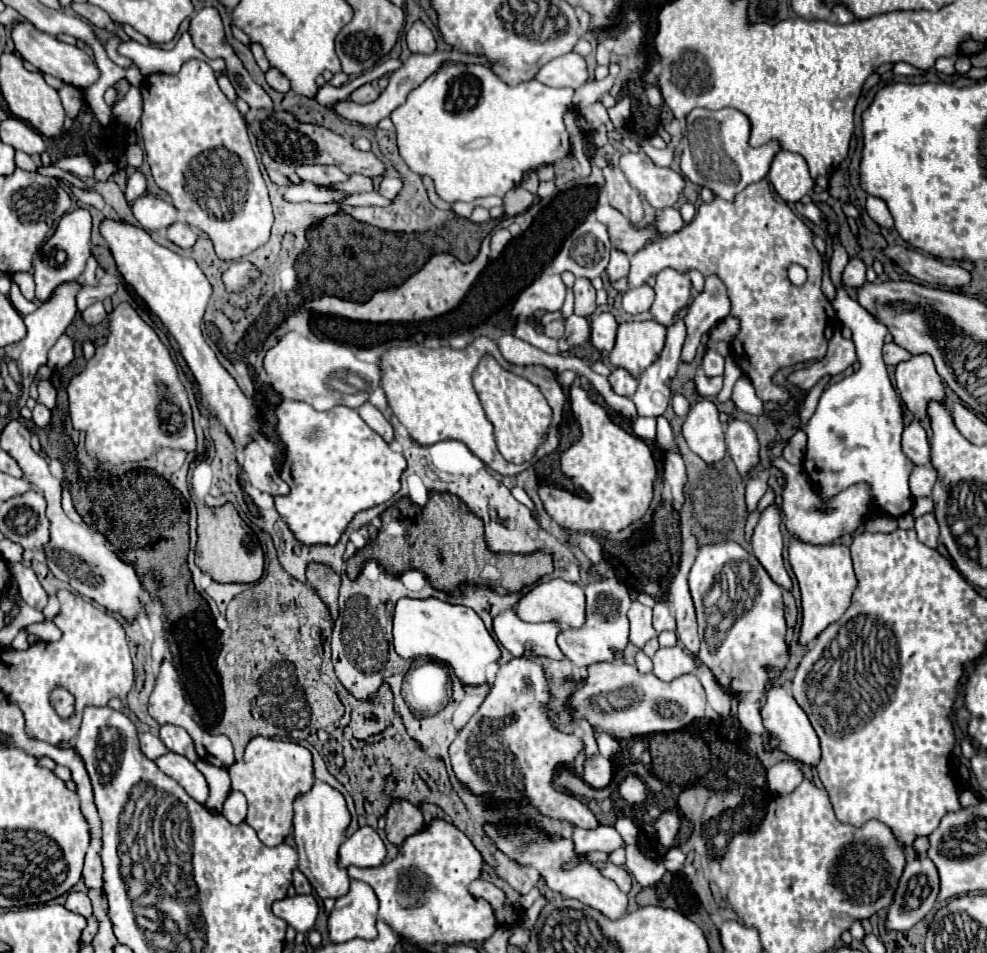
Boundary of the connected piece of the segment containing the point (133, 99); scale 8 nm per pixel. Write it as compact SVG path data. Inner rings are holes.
M132 86L128 96L124 96L124 100L120 100L118 104L118 120L126 128L134 128L140 116L142 116L142 94L138 86Z

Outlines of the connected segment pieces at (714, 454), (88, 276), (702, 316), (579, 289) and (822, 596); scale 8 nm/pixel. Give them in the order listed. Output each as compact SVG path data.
M700 400L692 404L686 416L682 434L694 454L698 454L706 464L714 464L726 456L724 426L718 420L718 410L714 402Z
M91 255L87 261L86 268L78 281L85 283L87 286L96 286L96 284L98 284L98 280L96 280L95 272L98 266L98 262Z
M706 278L704 292L700 292L694 302L688 308L688 314L684 316L686 324L686 340L682 346L680 360L690 364L696 356L696 348L702 340L702 334L706 334L712 326L716 326L722 318L726 318L730 312L730 300L726 298L726 288L718 278Z
M578 278L572 292L574 292L574 298L576 298L574 314L584 316L584 318L592 316L594 310L596 310L596 290L590 284L590 280L588 278Z
M790 538L788 546L788 562L798 578L800 592L802 592L802 632L800 644L808 644L814 640L826 626L836 622L850 606L850 596L858 586L850 548L844 544L828 544L816 546L802 542L798 538Z

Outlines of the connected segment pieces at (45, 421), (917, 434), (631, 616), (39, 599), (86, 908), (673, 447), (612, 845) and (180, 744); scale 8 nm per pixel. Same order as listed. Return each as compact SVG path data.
M36 404L36 408L32 410L32 414L34 414L34 422L36 422L36 426L46 428L46 426L50 424L50 410L48 410L46 406Z
M912 420L910 424L904 426L902 450L914 464L930 462L930 442L928 442L926 430L920 426L918 420Z
M632 602L628 610L628 620L630 620L630 642L638 648L642 648L650 638L656 638L658 632L652 626L652 608Z
M18 562L18 564L14 564L12 574L16 578L16 584L18 584L18 590L20 590L22 598L24 598L24 602L30 604L32 608L42 610L46 606L46 602L48 602L48 594L44 592L42 584L38 582L34 570L24 566L22 562Z
M70 892L64 906L66 906L70 912L80 914L80 916L84 916L84 918L88 918L88 916L92 914L90 898L88 898L88 894L84 894L84 892Z
M664 416L658 418L658 436L656 436L656 442L658 446L664 450L664 452L676 452L680 454L680 448L674 440L674 434L672 434L672 428L668 424L668 420Z
M598 826L598 830L576 828L572 832L572 840L576 854L588 854L594 850L610 854L622 846L622 836L612 826Z
M164 724L164 726L160 726L160 740L166 744L166 748L170 752L182 754L190 762L198 760L198 754L194 750L194 742L192 742L192 738L188 736L186 730L182 730L178 726L172 726L172 724Z

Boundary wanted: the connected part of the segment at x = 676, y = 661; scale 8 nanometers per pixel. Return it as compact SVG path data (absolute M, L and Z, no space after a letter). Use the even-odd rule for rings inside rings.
M680 646L660 648L654 654L652 662L654 662L654 674L664 682L672 682L674 678L694 672L694 668L696 668L694 658L690 654L686 654Z

